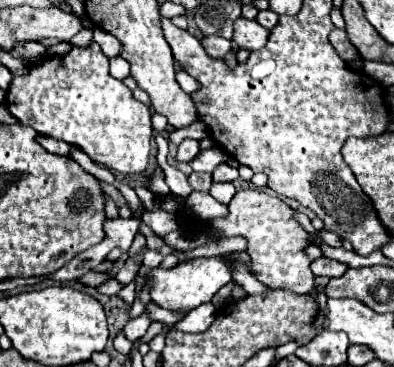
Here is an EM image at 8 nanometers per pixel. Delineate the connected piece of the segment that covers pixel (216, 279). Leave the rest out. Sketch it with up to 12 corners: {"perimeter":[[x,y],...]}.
{"perimeter":[[248,253],[150,271],[152,301],[188,313],[248,269]]}

